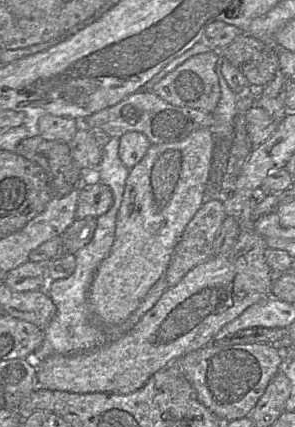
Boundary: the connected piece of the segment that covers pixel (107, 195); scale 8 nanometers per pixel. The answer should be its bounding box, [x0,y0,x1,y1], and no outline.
[76,183,113,219]

